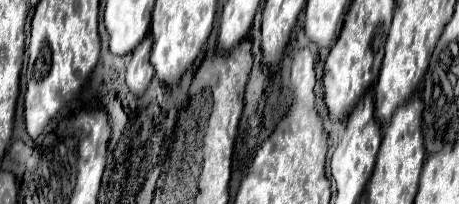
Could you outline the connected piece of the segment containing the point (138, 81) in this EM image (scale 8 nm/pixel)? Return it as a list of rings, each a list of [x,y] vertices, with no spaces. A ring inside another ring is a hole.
[[[146,35],[144,41],[130,55],[130,63],[126,71],[126,85],[130,93],[134,93],[136,97],[144,95],[144,91],[148,89],[154,77],[154,67],[150,63],[150,49],[152,49],[152,37]]]

